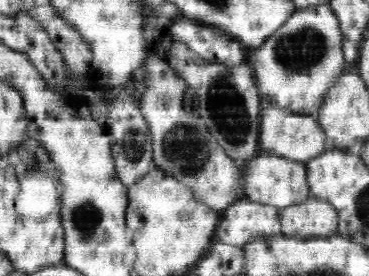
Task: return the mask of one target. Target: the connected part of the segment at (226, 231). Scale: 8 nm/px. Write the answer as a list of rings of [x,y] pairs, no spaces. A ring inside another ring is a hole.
[[[241,197],[225,209],[225,219],[217,227],[216,240],[243,246],[250,240],[281,233],[280,208]]]

